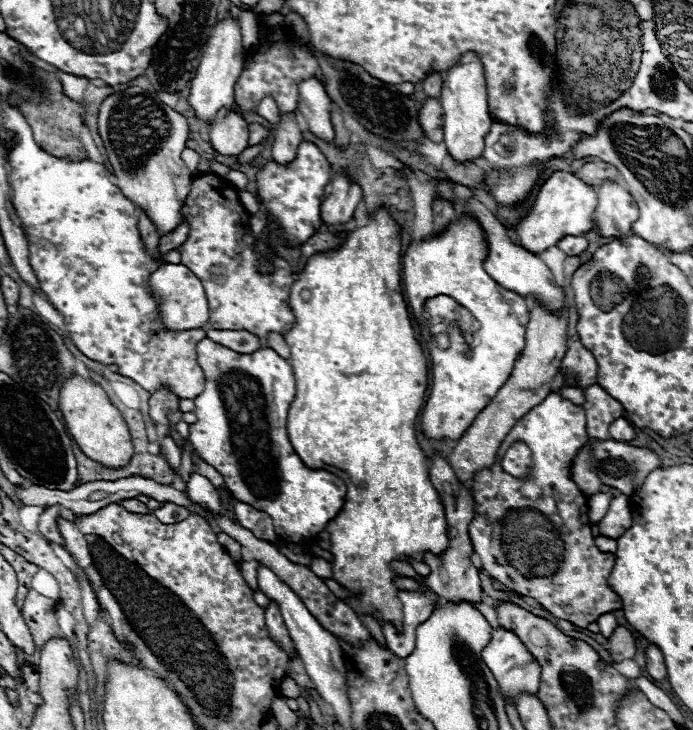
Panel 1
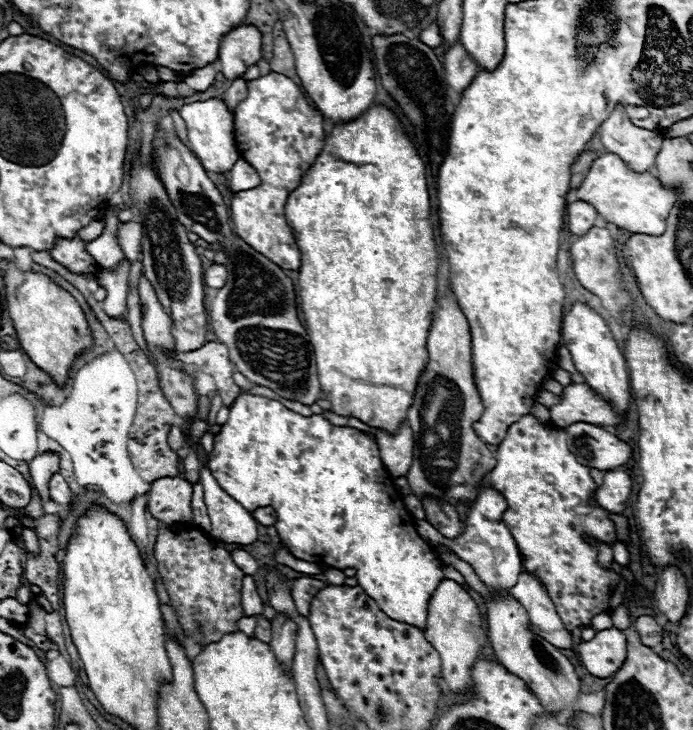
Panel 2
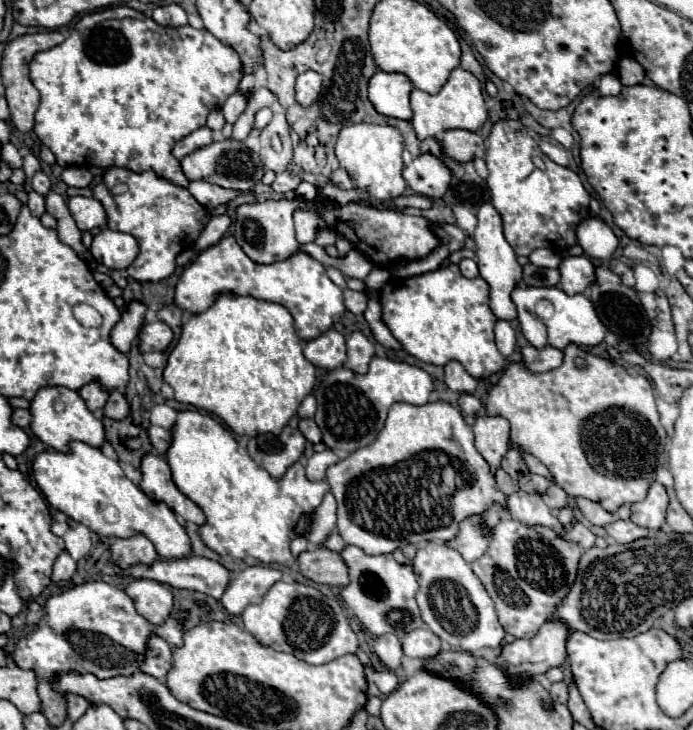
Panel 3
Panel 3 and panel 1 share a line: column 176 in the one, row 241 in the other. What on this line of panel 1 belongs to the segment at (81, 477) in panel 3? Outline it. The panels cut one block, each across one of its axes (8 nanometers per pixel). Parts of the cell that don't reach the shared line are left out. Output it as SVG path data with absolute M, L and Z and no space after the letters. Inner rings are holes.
M554 172L536 194L532 210L516 226L516 236L524 248L530 252L544 252L550 246L556 246L560 236L578 236L594 228L594 210L596 210L596 190L588 186L578 176L568 172Z

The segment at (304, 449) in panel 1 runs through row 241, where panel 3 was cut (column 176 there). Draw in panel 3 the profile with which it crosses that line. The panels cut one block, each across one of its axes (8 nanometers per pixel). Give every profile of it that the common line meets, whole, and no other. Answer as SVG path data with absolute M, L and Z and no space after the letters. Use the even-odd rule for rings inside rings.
M222 294L204 314L192 316L168 356L164 380L174 388L174 398L182 404L208 410L228 424L234 434L278 434L296 416L302 400L314 390L316 368L302 354L302 340L292 326L288 308L252 296Z

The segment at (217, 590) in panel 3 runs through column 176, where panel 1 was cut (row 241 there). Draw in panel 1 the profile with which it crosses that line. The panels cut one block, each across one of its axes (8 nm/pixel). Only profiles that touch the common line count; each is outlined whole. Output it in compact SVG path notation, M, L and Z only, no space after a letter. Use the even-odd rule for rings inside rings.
M564 236L556 246L568 256L578 256L588 248L588 240L584 236Z

